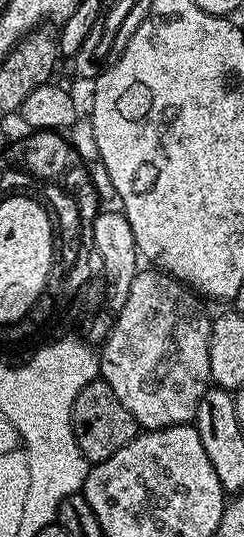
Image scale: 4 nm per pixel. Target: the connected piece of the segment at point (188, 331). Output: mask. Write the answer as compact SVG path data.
M142 269L132 281L132 289L128 289L124 305L116 312L110 333L101 344L102 351L100 347L100 379L110 386L120 405L132 413L139 428L159 431L194 422L200 397L212 383L208 361L212 315L202 308L201 302L203 300L185 283L179 283L166 272Z

